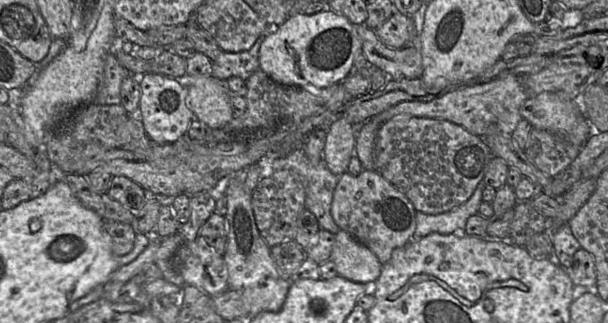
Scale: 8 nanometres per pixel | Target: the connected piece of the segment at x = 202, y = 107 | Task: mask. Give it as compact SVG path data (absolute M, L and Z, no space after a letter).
M213 76L175 79L187 88L186 103L195 119L210 129L223 128L234 118L226 83Z

